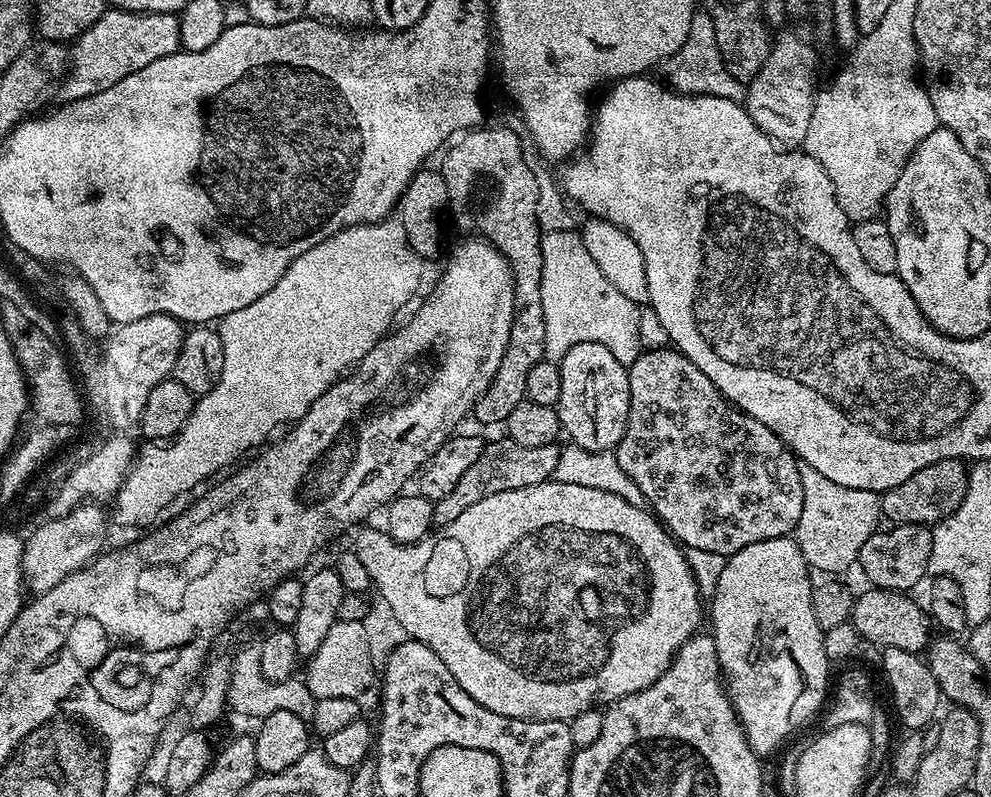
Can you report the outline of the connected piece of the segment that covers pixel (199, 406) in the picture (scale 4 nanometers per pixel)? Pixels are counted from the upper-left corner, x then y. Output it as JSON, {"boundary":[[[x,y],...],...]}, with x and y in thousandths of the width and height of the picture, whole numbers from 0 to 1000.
{"boundary":[[[403,275],[359,281],[321,304],[321,309],[309,314],[309,319],[301,319],[301,324],[293,329],[289,344],[285,344],[260,379],[252,379],[252,384],[228,394],[220,407],[226,445],[224,474],[220,474],[216,489],[195,506],[192,524],[179,547],[169,555],[146,556],[138,566],[115,624],[122,655],[151,656],[161,637],[172,636],[189,617],[197,619],[197,612],[209,597],[225,593],[233,577],[240,576],[245,567],[261,563],[282,532],[291,535],[305,526],[313,509],[317,509],[317,504],[321,504],[321,499],[325,499],[325,494],[329,494],[329,489],[333,489],[333,484],[352,463],[362,457],[363,450],[397,410],[400,390],[424,361],[424,345],[428,341],[424,331],[427,331],[426,324],[414,309]]]}

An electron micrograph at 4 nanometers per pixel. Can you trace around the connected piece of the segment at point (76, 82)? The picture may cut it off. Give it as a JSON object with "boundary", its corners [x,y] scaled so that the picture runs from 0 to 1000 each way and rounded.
{"boundary":[[[110,9],[88,35],[72,56],[71,79],[63,97],[65,115],[70,127],[91,123],[95,118],[103,118],[103,113],[111,113],[115,103],[123,103],[123,98],[131,98],[139,88],[151,83],[151,78],[159,78],[159,73],[168,73],[182,60],[182,21],[176,15],[128,15],[122,10]]]}

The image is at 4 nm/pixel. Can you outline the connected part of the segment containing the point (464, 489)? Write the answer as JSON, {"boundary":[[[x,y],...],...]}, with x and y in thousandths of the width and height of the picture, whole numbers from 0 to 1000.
{"boundary":[[[506,550],[495,557],[489,556],[486,570],[482,570],[481,577],[466,595],[465,602],[450,620],[450,625],[439,629],[436,635],[437,659],[447,660],[458,655],[466,640],[478,635],[478,630],[486,630],[486,625],[494,625],[494,620],[507,620],[511,615],[523,615],[531,610],[546,607],[558,601],[561,596],[563,575],[566,558],[564,556],[551,560],[523,560],[523,555]]]}

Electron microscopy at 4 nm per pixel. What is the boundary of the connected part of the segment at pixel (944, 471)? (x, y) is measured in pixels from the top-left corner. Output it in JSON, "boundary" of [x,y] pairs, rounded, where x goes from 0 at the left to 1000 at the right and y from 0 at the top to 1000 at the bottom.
{"boundary":[[[951,576],[932,585],[930,590],[920,595],[906,610],[889,619],[889,646],[905,657],[935,657],[942,660],[953,652],[970,634],[977,609],[978,588],[976,583],[965,576]]]}

